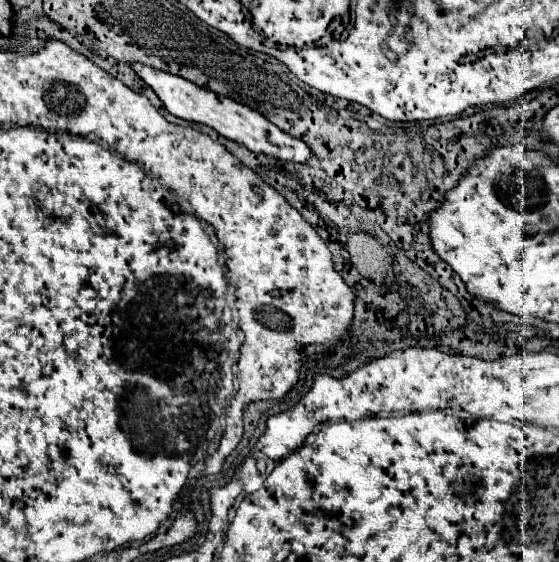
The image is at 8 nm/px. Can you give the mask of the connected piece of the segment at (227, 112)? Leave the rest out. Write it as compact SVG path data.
M130 63L130 67L134 69L134 73L148 85L154 89L154 93L160 97L160 101L164 103L166 111L172 113L174 117L180 117L184 121L194 121L194 123L204 123L212 129L216 129L220 135L224 135L226 139L232 139L236 143L246 145L250 151L254 153L266 153L272 155L276 159L284 159L284 161L294 161L294 163L308 163L312 153L308 149L308 145L300 139L294 139L290 135L286 135L284 131L280 131L276 125L272 125L266 117L262 117L258 111L236 103L234 99L216 95L212 91L206 91L204 87L194 85L188 79L182 79L180 75L172 75L168 71L160 71L142 63Z

